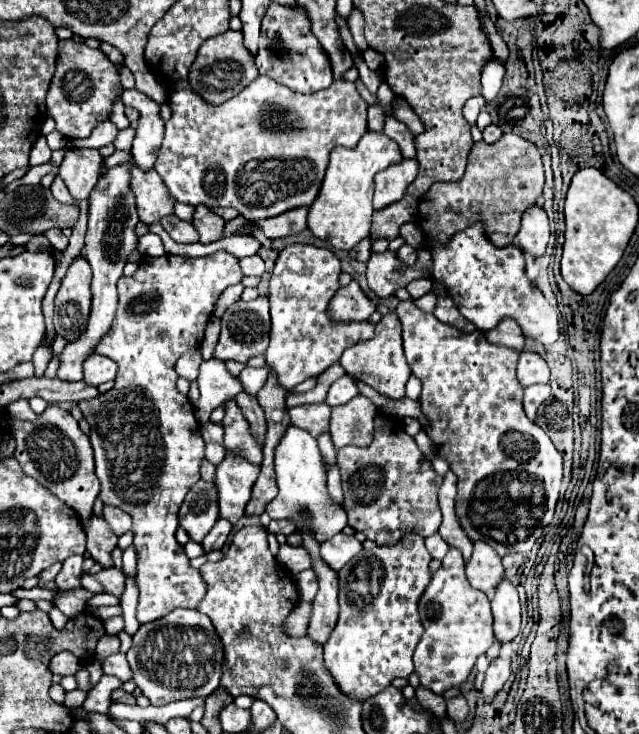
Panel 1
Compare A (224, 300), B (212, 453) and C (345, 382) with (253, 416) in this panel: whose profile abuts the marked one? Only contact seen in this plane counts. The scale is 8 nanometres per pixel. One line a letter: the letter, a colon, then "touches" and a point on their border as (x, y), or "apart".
A: apart
B: apart
C: apart

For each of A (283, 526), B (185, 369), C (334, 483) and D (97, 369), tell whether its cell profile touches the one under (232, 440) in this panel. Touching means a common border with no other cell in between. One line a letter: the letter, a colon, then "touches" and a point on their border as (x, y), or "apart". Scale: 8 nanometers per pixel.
A: apart
B: apart
C: apart
D: apart

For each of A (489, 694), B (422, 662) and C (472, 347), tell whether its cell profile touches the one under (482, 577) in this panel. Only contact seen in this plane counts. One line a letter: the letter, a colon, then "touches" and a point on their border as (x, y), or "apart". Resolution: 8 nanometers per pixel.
A: apart
B: touches (470, 583)
C: touches (490, 547)

